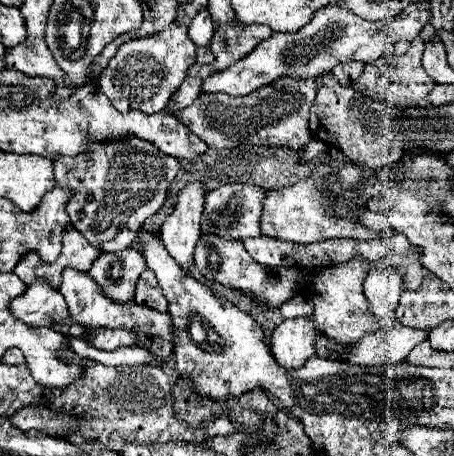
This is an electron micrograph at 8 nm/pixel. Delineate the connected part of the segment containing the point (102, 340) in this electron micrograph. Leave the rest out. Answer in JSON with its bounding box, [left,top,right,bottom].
[87,330,137,350]

